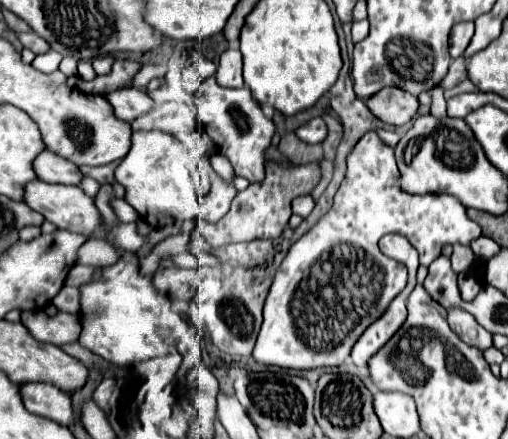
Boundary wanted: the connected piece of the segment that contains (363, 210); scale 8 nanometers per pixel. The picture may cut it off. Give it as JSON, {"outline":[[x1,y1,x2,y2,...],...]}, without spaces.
{"outline":[[375,131,361,137,347,157,347,175,335,195,335,203,299,241,295,241,275,273,271,291,267,295,263,325,253,349,253,359,259,365,273,365,285,369,317,369,339,367,351,355,353,345,363,331,373,323,371,317,381,317,387,305,403,291,407,283,405,265,397,265,381,253,377,241,393,231,421,231,439,233,439,243,471,245,481,237,481,227,465,215,465,207,453,195,411,195,401,189,399,167,393,147,385,145]]}

